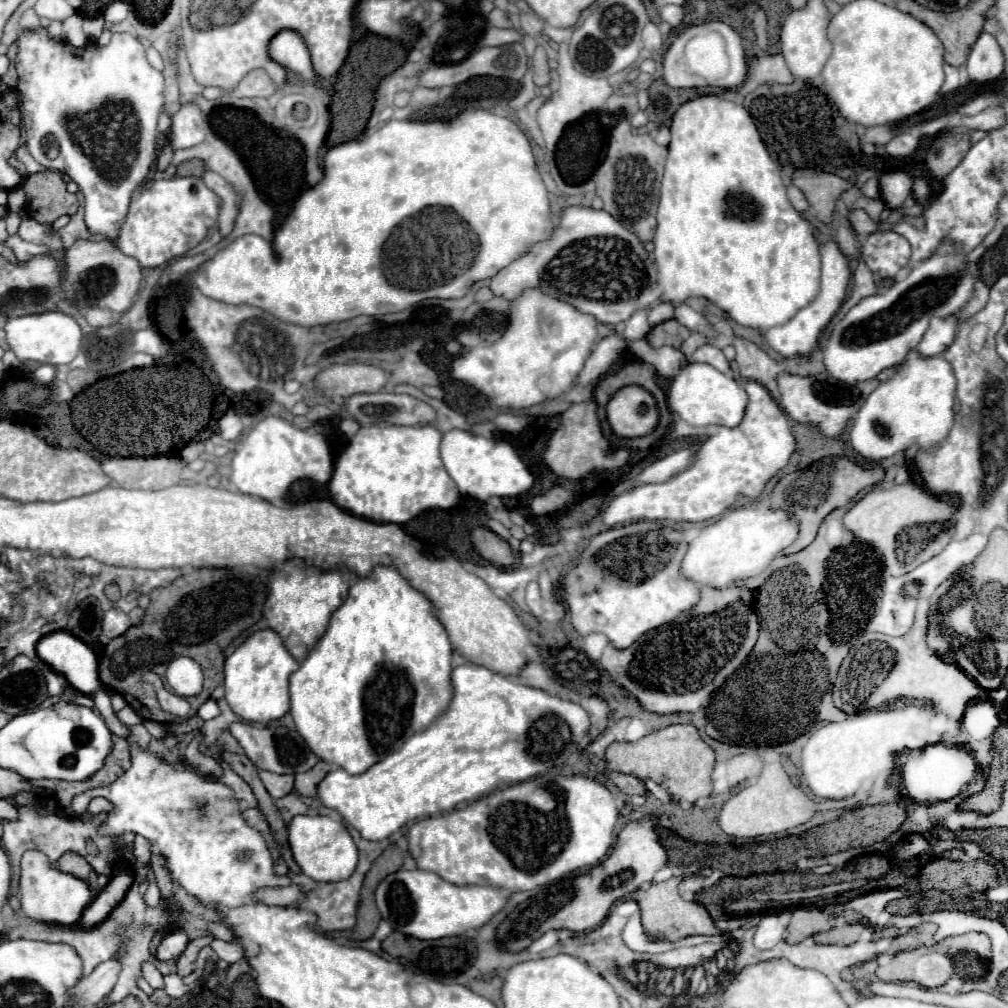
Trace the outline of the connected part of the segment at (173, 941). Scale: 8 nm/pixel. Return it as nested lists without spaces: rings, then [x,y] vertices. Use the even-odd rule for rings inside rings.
[[[174,927],[169,933],[166,933],[159,944],[159,950],[157,950],[159,960],[179,958],[188,945],[185,943],[186,937],[184,931],[178,927]]]

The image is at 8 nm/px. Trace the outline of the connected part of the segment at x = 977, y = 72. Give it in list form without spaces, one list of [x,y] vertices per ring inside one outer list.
[[[983,32],[971,48],[967,72],[973,82],[989,82],[1003,74],[1003,62],[1005,58],[1001,46],[997,44],[997,38],[993,34]]]

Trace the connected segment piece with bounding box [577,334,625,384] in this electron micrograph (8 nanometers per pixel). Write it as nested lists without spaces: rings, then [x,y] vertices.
[[[611,334],[601,338],[601,342],[595,346],[593,354],[589,356],[589,360],[585,362],[585,368],[581,370],[577,382],[581,384],[589,384],[595,378],[599,378],[601,374],[605,374],[609,370],[609,366],[619,358],[619,354],[625,350],[625,342],[621,336]]]

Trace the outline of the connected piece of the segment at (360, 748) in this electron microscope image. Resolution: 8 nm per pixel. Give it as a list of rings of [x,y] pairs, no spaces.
[[[375,566],[369,576],[365,576],[365,578],[357,576],[351,582],[347,598],[331,614],[327,630],[323,632],[323,636],[319,638],[315,648],[309,650],[307,658],[299,664],[299,668],[289,676],[289,696],[291,696],[291,710],[289,712],[293,716],[295,728],[301,734],[301,738],[305,738],[305,742],[313,750],[313,754],[317,754],[321,760],[325,760],[329,764],[337,764],[339,768],[347,770],[349,774],[363,774],[367,768],[371,768],[381,758],[391,754],[393,748],[397,750],[411,734],[427,728],[439,714],[443,714],[443,710],[447,708],[447,704],[451,702],[451,696],[453,696],[451,654],[453,654],[453,650],[451,650],[451,644],[449,644],[449,636],[445,632],[445,626],[441,626],[441,620],[437,618],[433,602],[423,592],[415,590],[409,584],[409,580],[403,578],[401,572],[395,566]]]

